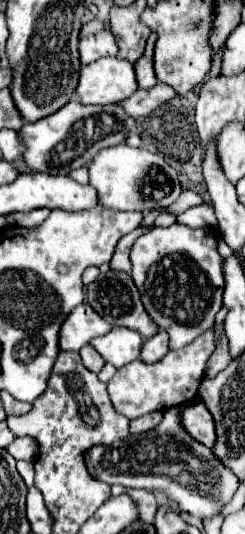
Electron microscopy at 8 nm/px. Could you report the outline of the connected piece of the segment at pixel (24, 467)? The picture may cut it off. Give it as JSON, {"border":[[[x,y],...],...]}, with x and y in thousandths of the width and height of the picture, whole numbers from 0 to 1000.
{"border":[[[69,865],[69,880],[110,910],[135,910],[135,865]]]}

